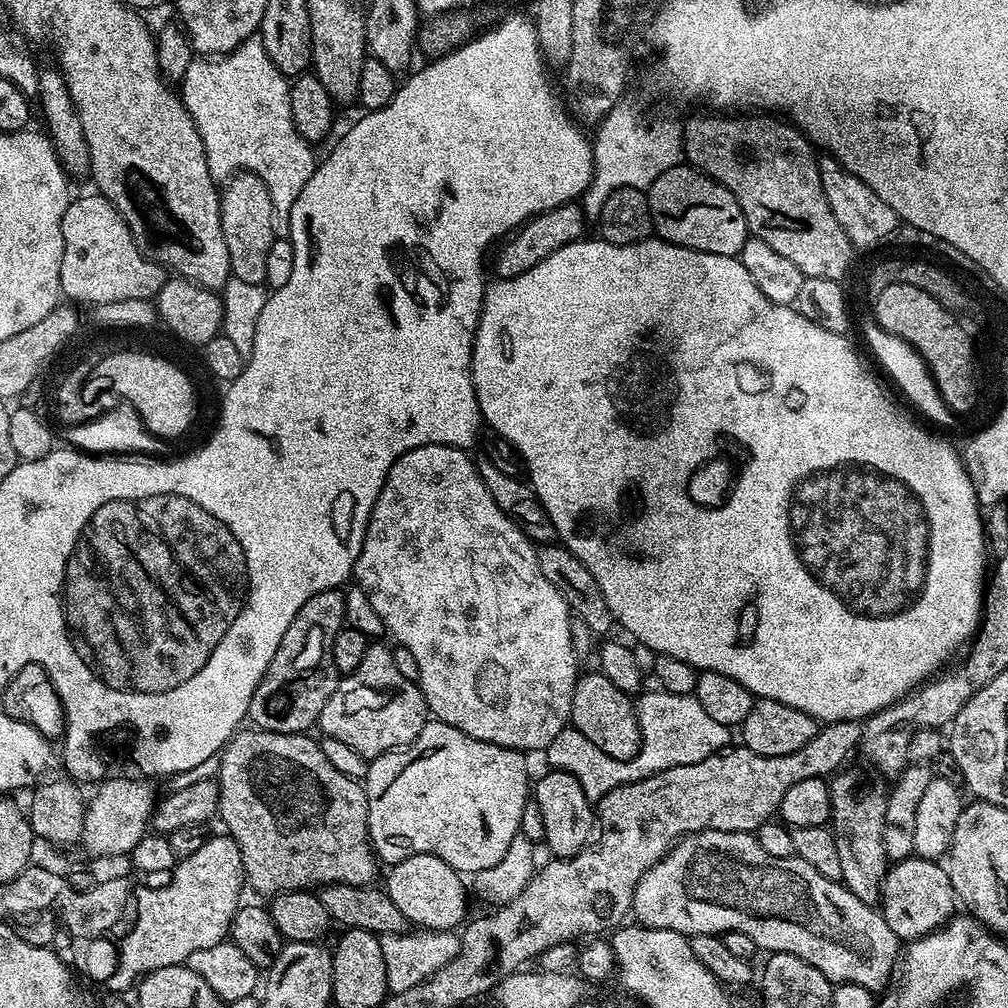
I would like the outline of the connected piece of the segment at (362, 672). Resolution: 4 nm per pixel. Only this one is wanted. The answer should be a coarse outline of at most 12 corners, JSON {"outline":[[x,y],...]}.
{"outline":[[369,643],[318,721],[369,762],[430,719],[392,648]]}

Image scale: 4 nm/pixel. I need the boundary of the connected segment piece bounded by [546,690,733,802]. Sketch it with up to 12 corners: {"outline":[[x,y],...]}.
{"outline":[[641,691],[640,749],[610,758],[569,726],[547,767],[599,802],[733,743],[695,695]]}

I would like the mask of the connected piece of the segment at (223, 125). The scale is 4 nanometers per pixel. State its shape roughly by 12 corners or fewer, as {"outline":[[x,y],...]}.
{"outline":[[260,35],[193,58],[182,99],[213,181],[287,217],[318,156]]}

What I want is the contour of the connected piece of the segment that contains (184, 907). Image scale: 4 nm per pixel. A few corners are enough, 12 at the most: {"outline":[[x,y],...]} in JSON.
{"outline":[[227,834],[140,892],[130,982],[229,939],[246,881]]}

